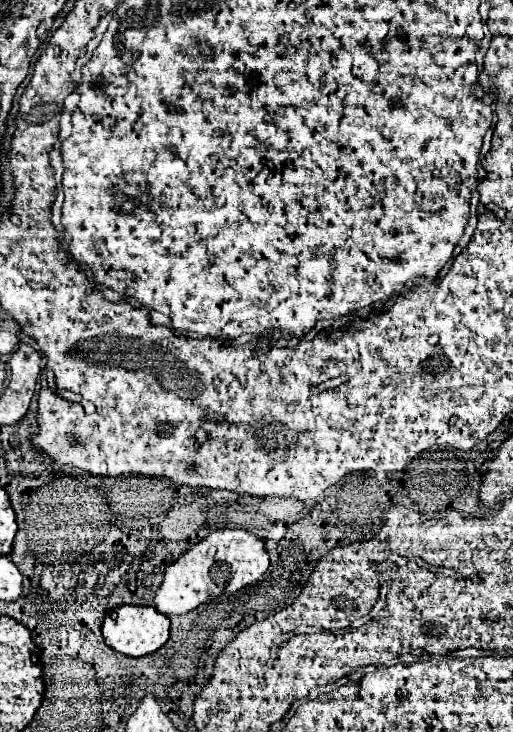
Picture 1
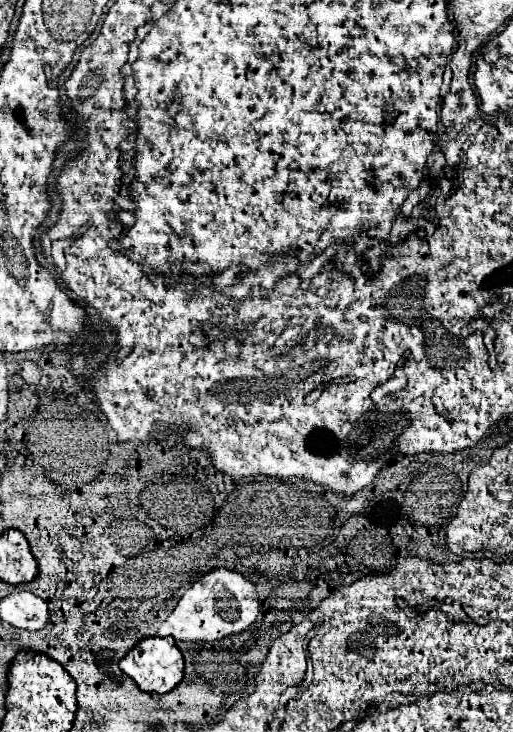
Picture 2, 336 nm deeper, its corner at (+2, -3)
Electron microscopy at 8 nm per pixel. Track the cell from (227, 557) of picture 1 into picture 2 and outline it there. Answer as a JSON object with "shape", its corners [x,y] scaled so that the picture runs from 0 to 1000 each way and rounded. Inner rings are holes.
{"shape":[[[419,776],[396,784],[372,798],[372,803],[353,814],[345,828],[333,833],[329,844],[310,855],[310,869],[337,869],[341,874],[384,874],[407,877],[427,874],[446,866],[481,861],[505,839],[505,820],[497,798],[485,795],[470,781]]]}

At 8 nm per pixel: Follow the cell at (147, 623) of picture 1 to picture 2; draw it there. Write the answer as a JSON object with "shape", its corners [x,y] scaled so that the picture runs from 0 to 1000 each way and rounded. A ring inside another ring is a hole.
{"shape":[[[294,869],[294,872],[271,874],[267,885],[251,888],[244,893],[244,899],[232,904],[232,913],[248,923],[255,923],[275,943],[322,948],[322,945],[337,943],[357,926],[357,896],[353,896],[353,888],[341,883],[337,872],[329,872],[329,869],[326,872]]]}

